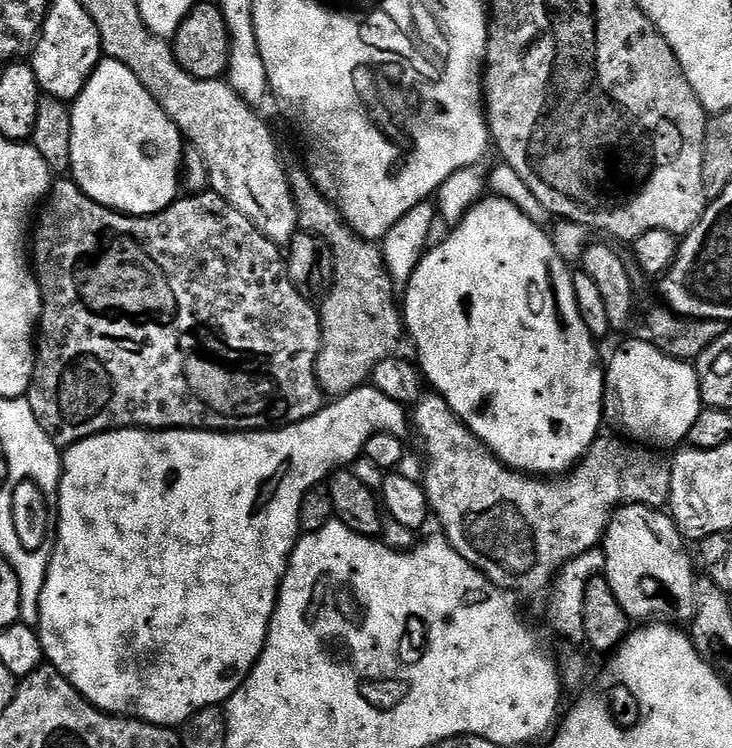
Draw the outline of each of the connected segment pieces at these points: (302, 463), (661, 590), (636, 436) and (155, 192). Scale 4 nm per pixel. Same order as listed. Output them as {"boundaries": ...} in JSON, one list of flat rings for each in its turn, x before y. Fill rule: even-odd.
{"boundaries":[[[361,386,347,392,345,396,337,396,331,402,325,403,320,411,315,412,310,418,299,420,297,424,285,424,275,430,255,430,252,432,237,432,235,430,201,430,199,428,161,428,153,430,151,428,114,428,107,432,97,432,94,436,87,436,85,440,80,440,77,444,69,444,63,449,63,468,61,470,59,496,57,506,59,513,56,517,56,531,54,533,54,543,51,547,52,558,49,562,48,573,45,576,45,585,42,586,40,598,40,623,38,631,44,659,51,667,56,669,74,690,82,698,91,702,99,712,109,712,111,716,131,716,134,720,145,720,147,724,162,724,165,726,179,726,188,721,198,710,203,708,215,708,223,705,235,692,244,685,252,668,260,660,260,655,264,649,264,643,268,637,268,627,272,621,272,615,276,609,276,601,280,594,280,582,284,579,284,569,288,567,288,558,296,546,300,531,300,507,302,498,312,488,323,485,333,472,351,465,363,453,364,446,368,439,379,432,389,432,395,436,403,437,404,431,409,431,410,416,405,405,388,398,386,394,373,386]],[[626,504,617,508,604,532,602,547,602,574,610,582,610,590,614,590,614,598,618,598,622,610,626,610,633,621,687,621,695,612,694,594,698,576,694,571,694,560,684,549,686,541,667,511,648,508,645,504]],[[639,338,640,340,630,340,624,343,622,346,618,347,616,352,611,356,608,364,605,365,605,374,604,374,604,410,605,417,607,421,611,424,614,424,614,429,619,435,626,437,629,441,638,443,638,444,647,444,650,446,656,446,652,444,664,444,666,446,670,444,679,445,682,441,685,441,689,434,689,428,694,424,698,414,703,408,700,396,700,383,697,381,697,372,695,367,689,362,684,360,678,360,670,358,669,355,662,354,657,347,647,341,647,339]],[[101,59,71,110,70,176,91,200,125,216,152,216,155,212,163,212,178,199,180,155,186,149,182,133,125,64]]]}

